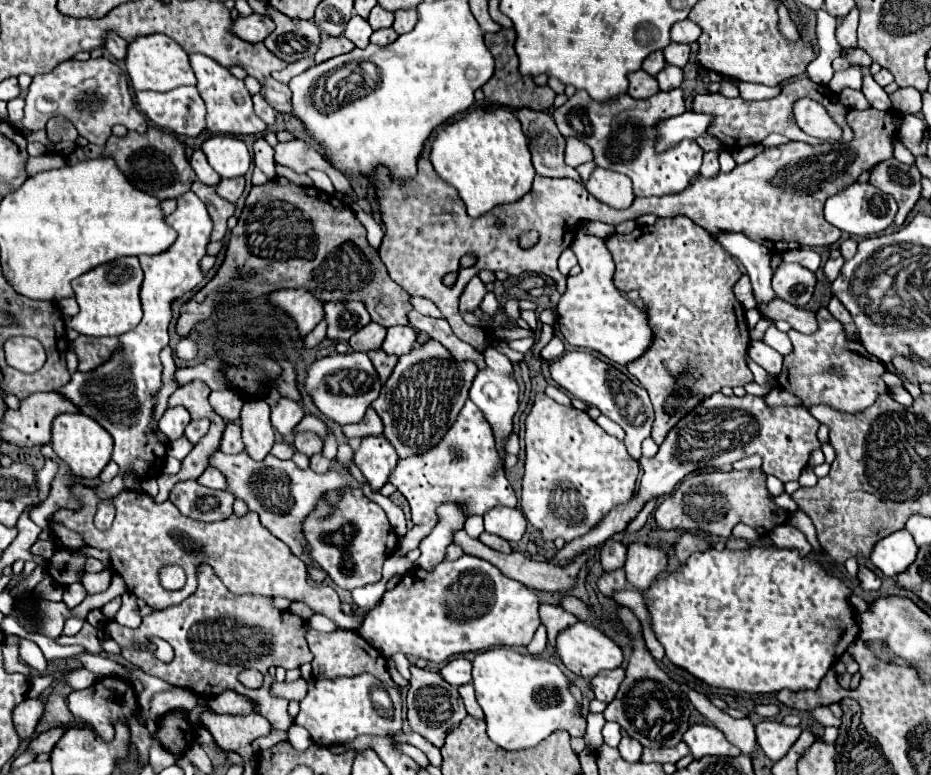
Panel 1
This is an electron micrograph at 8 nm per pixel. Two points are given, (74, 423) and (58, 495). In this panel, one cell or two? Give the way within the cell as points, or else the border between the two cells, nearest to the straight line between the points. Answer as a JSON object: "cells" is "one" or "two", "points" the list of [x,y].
{"cells":"two","points":[[50,444],[53,447],[53,450],[56,452],[56,455],[63,462],[66,462],[69,465],[70,471],[77,477]]}

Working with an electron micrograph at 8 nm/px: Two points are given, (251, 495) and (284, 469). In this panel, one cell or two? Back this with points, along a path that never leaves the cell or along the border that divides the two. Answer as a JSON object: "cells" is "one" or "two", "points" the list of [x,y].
{"cells":"one","points":[[265,478]]}

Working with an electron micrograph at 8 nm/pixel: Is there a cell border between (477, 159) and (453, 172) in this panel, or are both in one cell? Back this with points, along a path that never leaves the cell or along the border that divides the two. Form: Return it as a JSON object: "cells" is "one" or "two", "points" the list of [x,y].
{"cells":"one","points":[[464,163]]}

